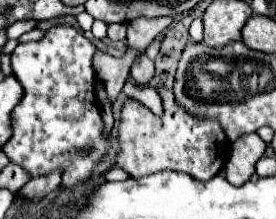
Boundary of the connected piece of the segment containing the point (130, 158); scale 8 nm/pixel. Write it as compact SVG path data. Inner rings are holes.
M159 89L165 115L155 117L145 105L139 101L127 101L121 111L119 139L121 153L117 157L117 165L123 167L133 177L145 177L159 171L181 171L191 175L197 181L209 181L215 177L229 157L229 141L221 131L221 125L211 119L197 119L185 113L175 99L173 91Z

